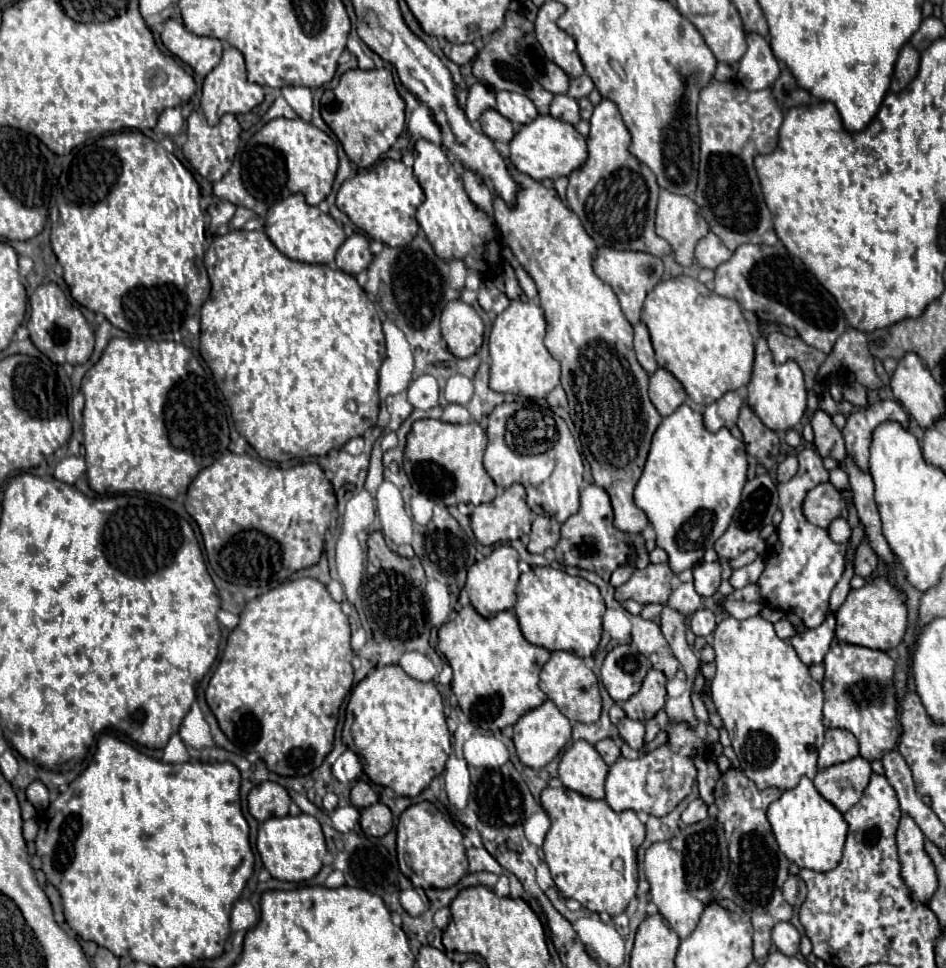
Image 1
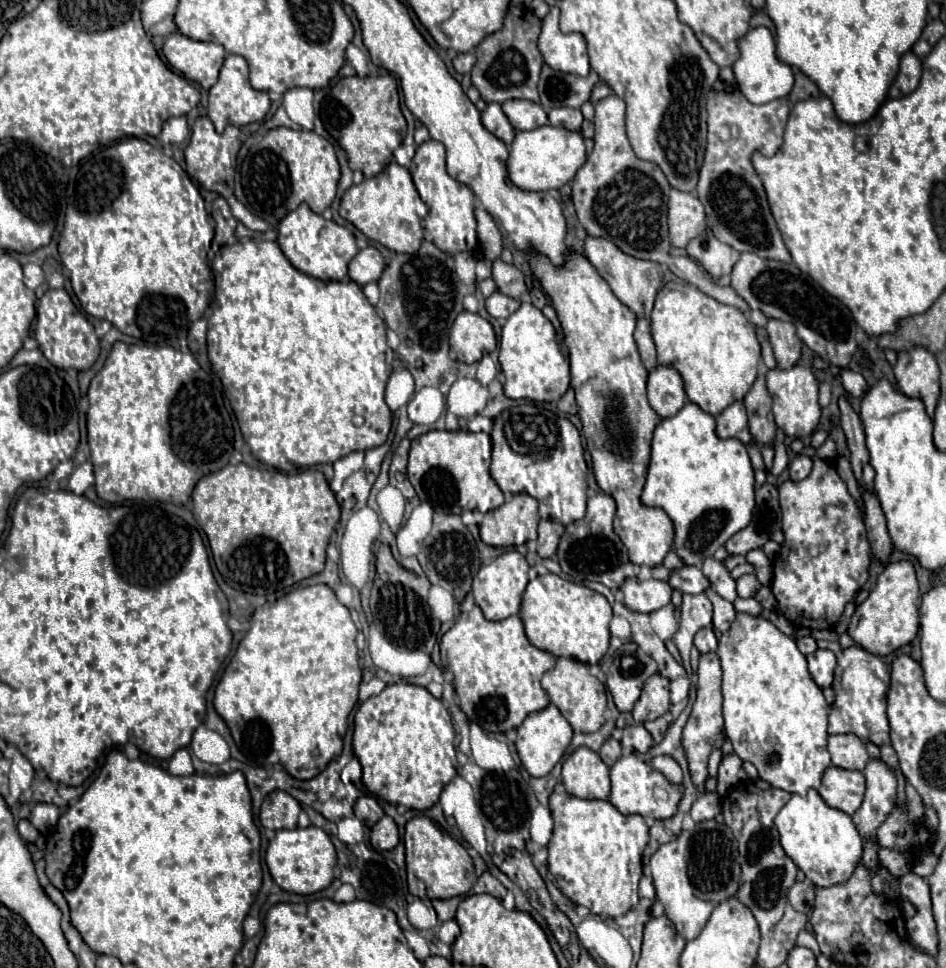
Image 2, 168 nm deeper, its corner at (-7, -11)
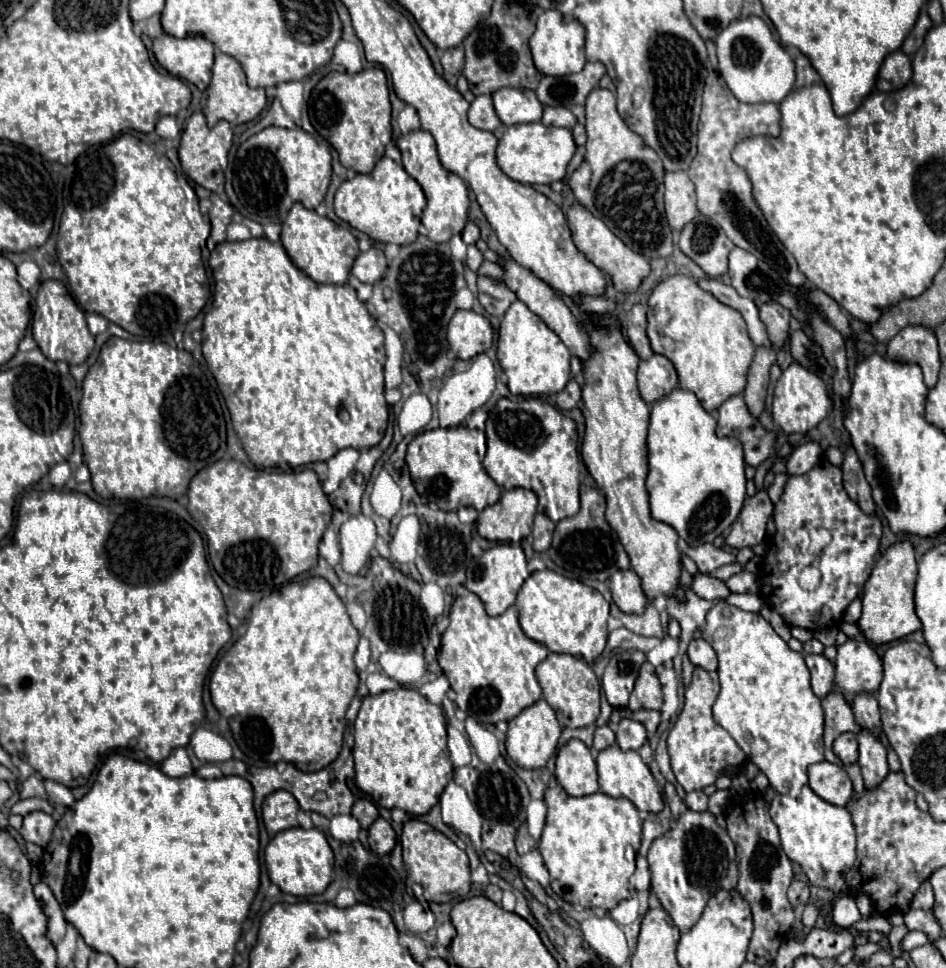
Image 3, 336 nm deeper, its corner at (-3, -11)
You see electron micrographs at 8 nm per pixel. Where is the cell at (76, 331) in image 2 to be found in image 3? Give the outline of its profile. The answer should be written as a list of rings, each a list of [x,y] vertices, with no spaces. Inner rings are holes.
[[[44,280],[40,284],[33,306],[32,334],[46,358],[62,360],[70,366],[86,362],[94,348],[94,336],[88,332],[84,310],[74,302],[64,282],[58,280]]]

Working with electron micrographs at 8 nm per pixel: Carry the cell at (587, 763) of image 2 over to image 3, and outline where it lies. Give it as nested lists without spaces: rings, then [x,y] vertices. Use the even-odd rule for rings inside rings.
[[[568,740],[556,754],[556,780],[570,796],[588,796],[600,790],[596,760],[582,740]]]

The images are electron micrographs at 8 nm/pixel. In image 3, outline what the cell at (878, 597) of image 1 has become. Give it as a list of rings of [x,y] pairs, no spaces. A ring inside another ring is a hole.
[[[908,540],[892,544],[876,562],[864,594],[862,594],[862,616],[858,620],[858,626],[862,628],[864,636],[876,644],[900,640],[916,630],[922,628],[920,618],[914,612],[914,582],[918,574],[916,564],[916,552],[914,546]]]

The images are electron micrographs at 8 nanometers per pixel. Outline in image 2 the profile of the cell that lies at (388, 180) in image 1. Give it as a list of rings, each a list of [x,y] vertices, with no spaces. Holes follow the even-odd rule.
[[[396,162],[388,164],[388,168],[378,176],[364,178],[362,184],[350,186],[340,202],[340,216],[352,222],[364,236],[386,246],[388,250],[406,254],[416,254],[424,240],[424,230],[420,224],[422,220],[418,214],[428,214],[428,208],[418,196],[410,172]]]

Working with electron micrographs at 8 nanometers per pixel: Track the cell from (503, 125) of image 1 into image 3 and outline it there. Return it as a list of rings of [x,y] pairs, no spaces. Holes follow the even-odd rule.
[[[482,94],[482,96],[476,96],[470,104],[470,110],[468,110],[468,122],[480,130],[496,130],[502,122],[500,118],[496,116],[496,110],[492,106],[492,98],[488,94]]]

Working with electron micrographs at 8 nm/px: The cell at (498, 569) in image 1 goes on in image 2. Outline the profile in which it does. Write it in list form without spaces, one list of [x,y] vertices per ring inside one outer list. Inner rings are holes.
[[[512,550],[512,552],[504,552],[488,566],[480,568],[480,572],[474,576],[474,582],[472,582],[472,594],[476,604],[482,608],[484,618],[492,622],[500,622],[520,612],[520,600],[526,584],[528,584],[528,562],[520,552]]]

